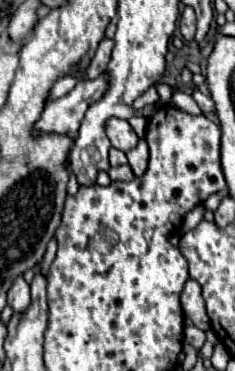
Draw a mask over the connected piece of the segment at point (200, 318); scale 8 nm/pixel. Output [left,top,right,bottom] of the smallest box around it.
[182,279,210,329]

